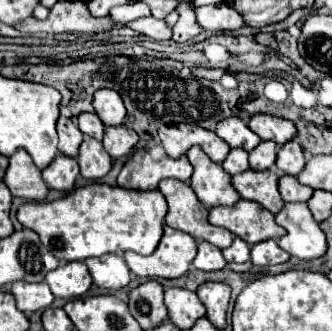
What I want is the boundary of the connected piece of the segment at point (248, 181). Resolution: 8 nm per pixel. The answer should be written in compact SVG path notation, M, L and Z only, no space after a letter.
M242 171L232 177L234 189L242 199L256 201L266 207L270 213L278 213L282 209L282 197L278 193L278 175L274 171Z

